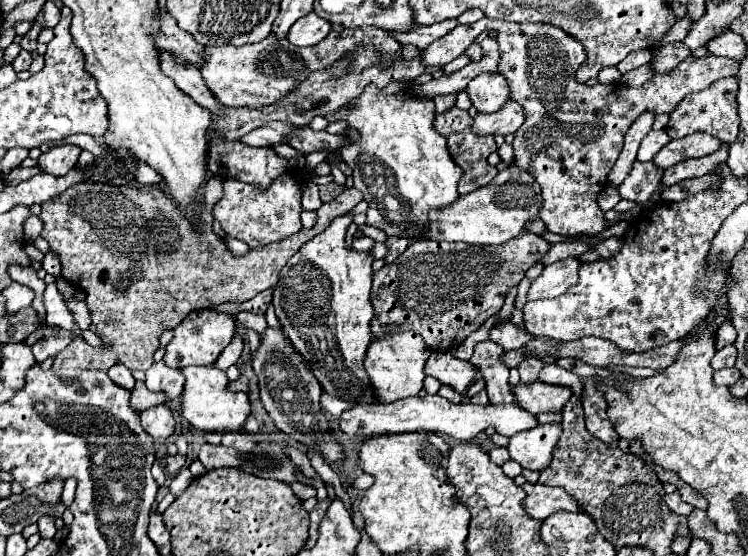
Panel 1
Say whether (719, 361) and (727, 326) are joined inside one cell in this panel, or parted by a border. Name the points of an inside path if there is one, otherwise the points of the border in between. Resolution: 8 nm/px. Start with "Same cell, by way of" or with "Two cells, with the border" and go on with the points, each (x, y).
Two cells, with the border (717, 349), (722, 349), (724, 345), (728, 345), (728, 343), (735, 342)

